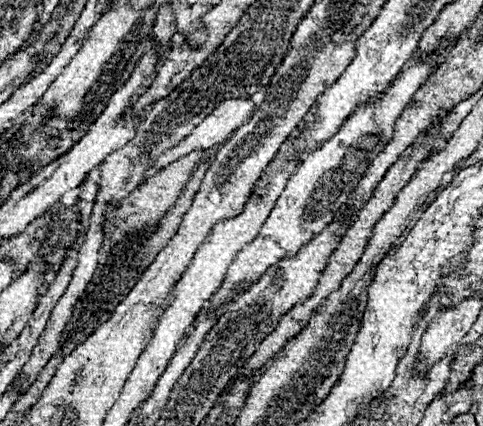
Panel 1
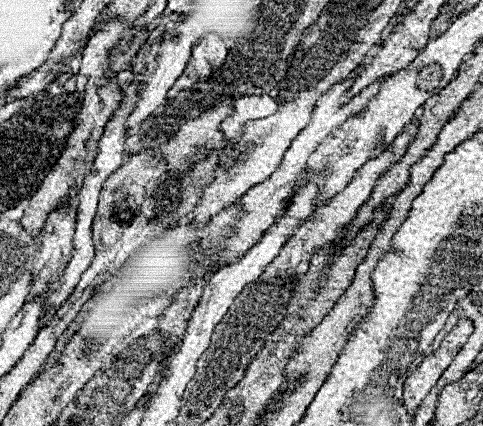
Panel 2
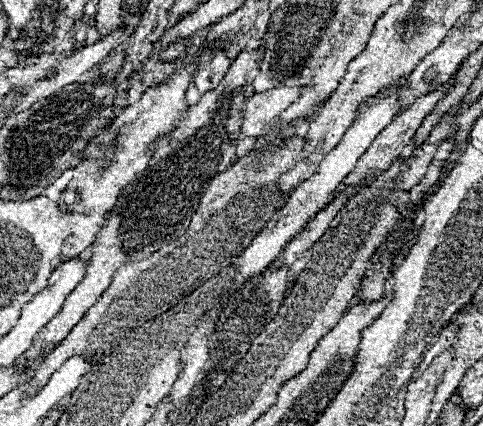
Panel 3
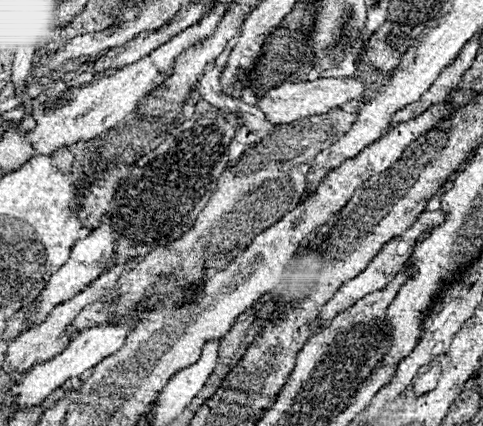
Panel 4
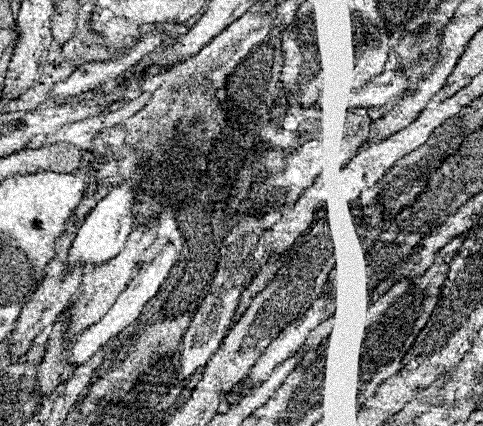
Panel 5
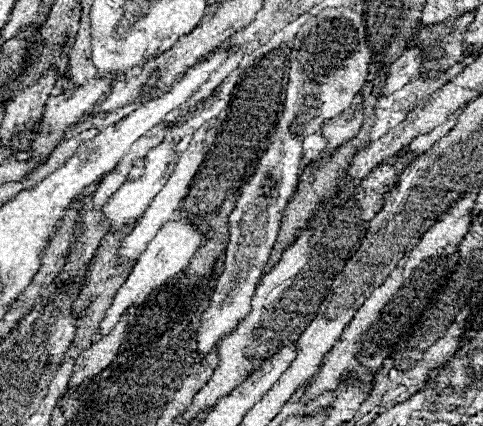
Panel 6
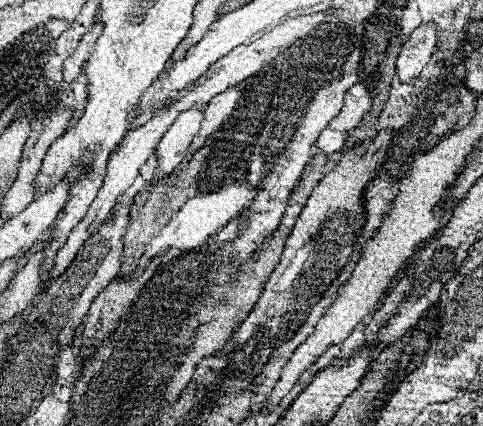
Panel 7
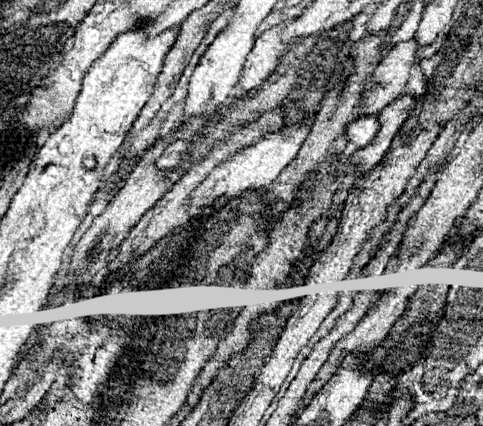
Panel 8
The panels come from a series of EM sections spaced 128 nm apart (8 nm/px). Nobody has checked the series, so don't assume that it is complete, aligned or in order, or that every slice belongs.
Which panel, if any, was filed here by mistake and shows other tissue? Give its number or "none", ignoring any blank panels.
none

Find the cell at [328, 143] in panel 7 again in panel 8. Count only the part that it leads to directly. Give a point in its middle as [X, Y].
[363, 132]

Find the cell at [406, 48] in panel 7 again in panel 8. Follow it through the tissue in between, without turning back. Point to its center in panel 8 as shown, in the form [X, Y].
[438, 15]

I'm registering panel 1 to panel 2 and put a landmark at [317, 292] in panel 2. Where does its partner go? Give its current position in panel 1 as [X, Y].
[317, 291]

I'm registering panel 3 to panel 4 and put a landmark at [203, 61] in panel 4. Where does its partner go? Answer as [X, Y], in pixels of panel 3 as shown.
[208, 64]

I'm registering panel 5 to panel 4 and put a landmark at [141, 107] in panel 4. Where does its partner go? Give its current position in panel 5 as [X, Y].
[133, 106]

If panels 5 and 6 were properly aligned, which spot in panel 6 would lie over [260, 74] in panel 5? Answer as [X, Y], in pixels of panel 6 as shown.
[273, 74]

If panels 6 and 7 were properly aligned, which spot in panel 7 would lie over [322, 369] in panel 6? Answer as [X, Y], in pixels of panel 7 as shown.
[321, 374]

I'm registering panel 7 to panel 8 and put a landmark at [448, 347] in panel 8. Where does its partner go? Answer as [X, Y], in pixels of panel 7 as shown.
[453, 342]

